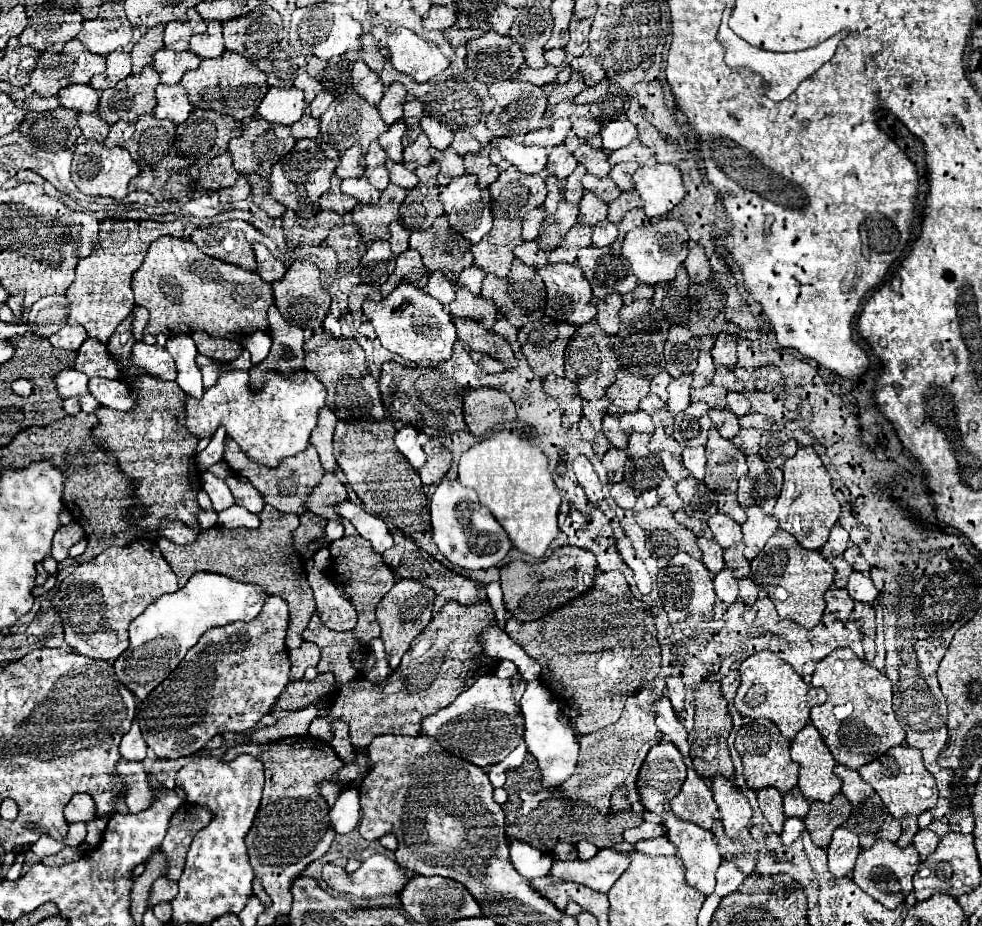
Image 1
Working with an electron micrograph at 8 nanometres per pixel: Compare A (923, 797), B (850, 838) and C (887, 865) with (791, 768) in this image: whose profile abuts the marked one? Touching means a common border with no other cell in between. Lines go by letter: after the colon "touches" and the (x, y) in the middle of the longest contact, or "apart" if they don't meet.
A: apart
B: apart
C: apart

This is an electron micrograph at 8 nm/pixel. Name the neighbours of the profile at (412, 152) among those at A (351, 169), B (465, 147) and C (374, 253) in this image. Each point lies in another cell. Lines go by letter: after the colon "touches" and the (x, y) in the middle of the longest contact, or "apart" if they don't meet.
A: apart
B: apart
C: apart

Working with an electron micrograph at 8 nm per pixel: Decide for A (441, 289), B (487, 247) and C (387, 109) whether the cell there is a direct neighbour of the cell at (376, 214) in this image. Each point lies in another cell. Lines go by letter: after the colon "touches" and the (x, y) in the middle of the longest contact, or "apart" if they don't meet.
A: apart
B: apart
C: apart

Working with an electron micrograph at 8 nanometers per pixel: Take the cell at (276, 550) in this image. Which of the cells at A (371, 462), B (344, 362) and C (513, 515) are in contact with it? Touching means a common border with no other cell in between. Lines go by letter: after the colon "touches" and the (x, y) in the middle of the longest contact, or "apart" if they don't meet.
A: apart
B: apart
C: apart

